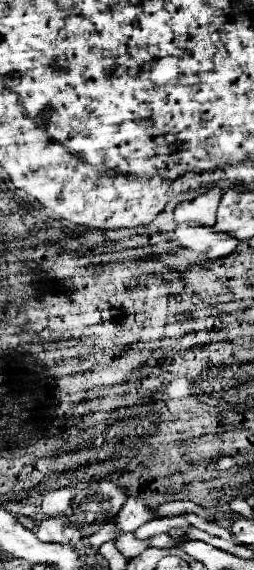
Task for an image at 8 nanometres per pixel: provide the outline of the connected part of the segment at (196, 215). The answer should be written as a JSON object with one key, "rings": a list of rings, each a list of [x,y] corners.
{"rings":[[[214,186],[206,192],[202,192],[200,196],[196,196],[194,200],[186,200],[186,202],[178,204],[176,210],[174,210],[176,224],[200,222],[200,224],[206,224],[206,226],[214,226],[216,208],[220,204],[220,198],[222,198],[222,188]]]}

